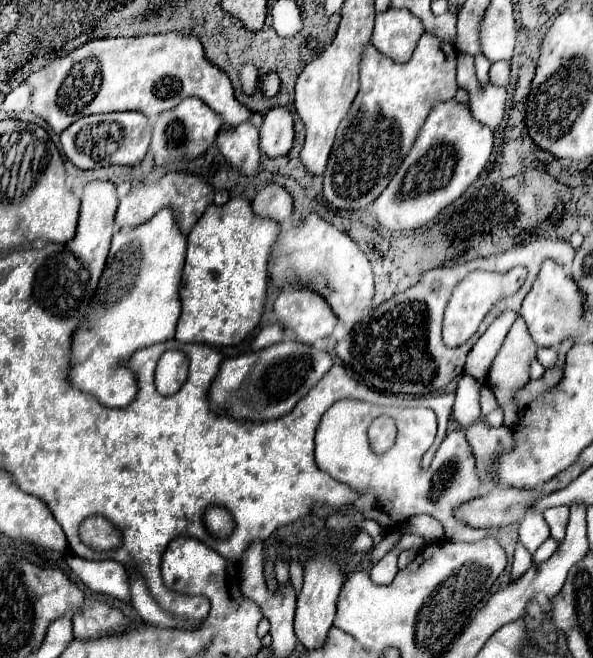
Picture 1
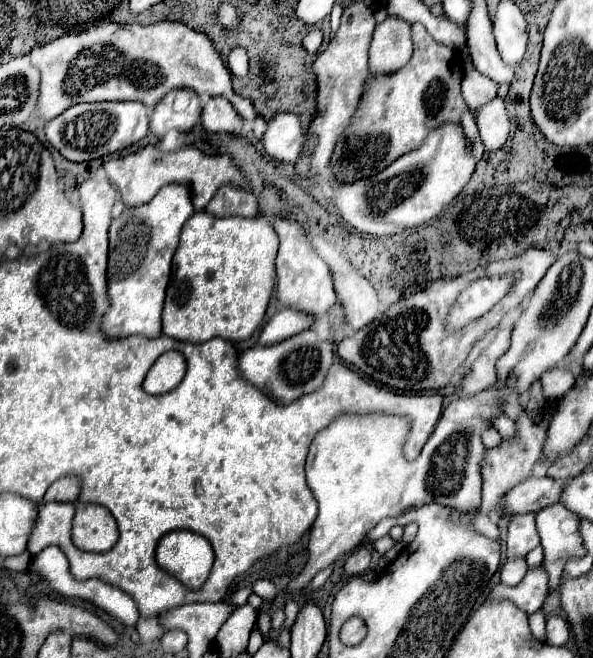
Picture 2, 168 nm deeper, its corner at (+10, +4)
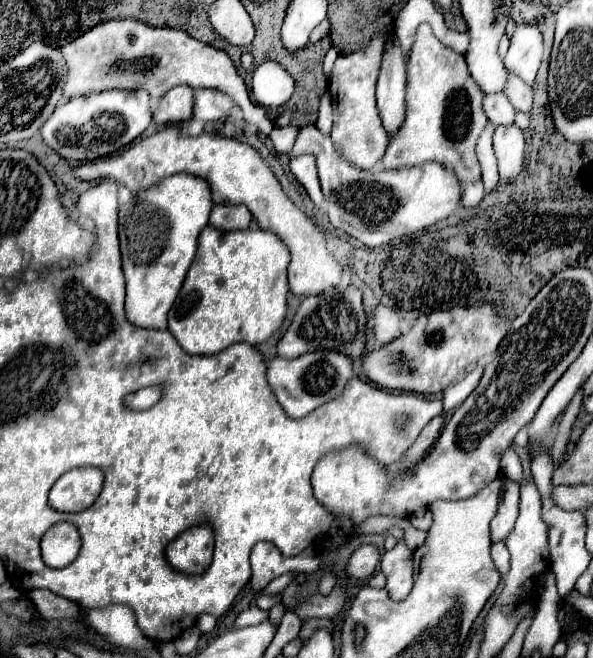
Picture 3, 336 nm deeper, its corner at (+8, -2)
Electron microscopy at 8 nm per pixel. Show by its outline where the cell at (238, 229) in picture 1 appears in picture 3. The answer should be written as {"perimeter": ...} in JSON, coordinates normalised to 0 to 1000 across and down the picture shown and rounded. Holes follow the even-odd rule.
{"perimeter":[[[347,345],[337,357],[334,384],[314,418],[307,442],[283,476],[283,500],[320,540],[364,540],[395,521],[438,524],[479,491],[486,470],[486,400],[489,381],[462,354],[442,348],[371,351]]]}

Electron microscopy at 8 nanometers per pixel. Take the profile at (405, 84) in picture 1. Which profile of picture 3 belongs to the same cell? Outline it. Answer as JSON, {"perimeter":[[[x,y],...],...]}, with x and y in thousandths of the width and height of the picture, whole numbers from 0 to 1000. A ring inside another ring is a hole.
{"perimeter":[[[712,38],[688,93],[685,160],[688,181],[668,208],[658,205],[658,220],[644,242],[648,257],[681,257],[735,245],[762,260],[776,278],[809,275],[813,257],[799,233],[806,205],[823,178],[813,166],[816,138],[789,111],[786,87],[745,68],[722,38]]]}

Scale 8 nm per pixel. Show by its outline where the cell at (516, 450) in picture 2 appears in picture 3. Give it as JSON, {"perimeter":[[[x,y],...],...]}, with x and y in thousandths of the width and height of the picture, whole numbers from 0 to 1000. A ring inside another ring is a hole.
{"perimeter":[[[853,728],[850,749],[843,755],[843,774],[836,786],[830,789],[830,825],[853,822],[860,807],[867,804],[867,795],[874,789],[874,764],[877,764],[877,737],[863,728]]]}

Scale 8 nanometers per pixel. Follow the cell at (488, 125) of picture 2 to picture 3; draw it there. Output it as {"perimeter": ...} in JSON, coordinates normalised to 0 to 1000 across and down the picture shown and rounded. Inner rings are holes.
{"perimeter":[[[840,190],[836,202],[833,202],[833,229],[840,239],[840,260],[843,260],[843,272],[850,278],[867,275],[877,260],[880,260],[880,248],[884,248],[884,223],[887,223],[887,211],[884,202],[877,199],[877,193],[860,190]]]}

